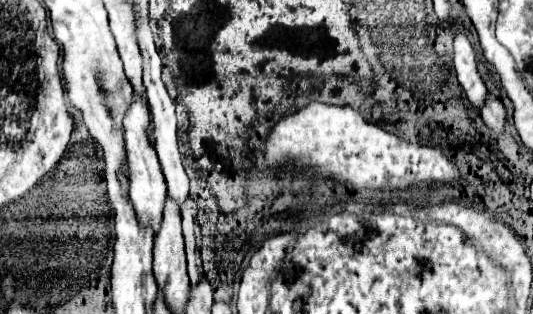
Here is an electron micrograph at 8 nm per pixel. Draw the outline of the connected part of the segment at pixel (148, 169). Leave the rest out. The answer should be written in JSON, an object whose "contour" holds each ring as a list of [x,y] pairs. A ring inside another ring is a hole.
{"contour":[[[134,92],[132,102],[128,104],[128,110],[124,114],[124,142],[126,142],[126,158],[128,158],[128,178],[130,178],[130,200],[134,204],[138,222],[142,228],[150,228],[156,236],[156,230],[160,230],[162,214],[164,214],[164,202],[166,202],[166,182],[164,174],[158,164],[156,150],[148,138],[148,126],[150,126],[150,108],[146,102]]]}

